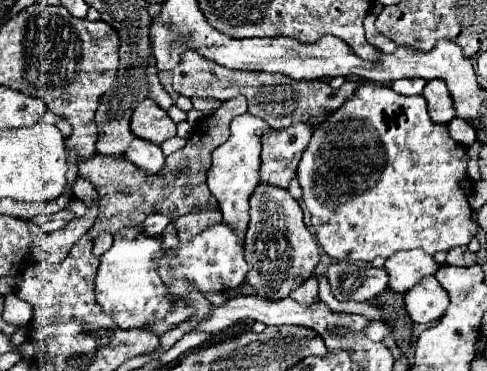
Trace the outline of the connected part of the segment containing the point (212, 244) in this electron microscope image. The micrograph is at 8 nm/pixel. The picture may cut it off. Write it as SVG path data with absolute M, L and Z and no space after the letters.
M216 224L216 226L206 228L190 244L178 244L178 248L174 250L172 256L168 252L164 252L164 256L158 260L158 264L160 264L160 276L168 284L170 294L180 296L180 298L174 300L174 308L166 316L166 322L164 324L154 324L152 332L156 336L174 328L178 322L186 320L192 314L190 308L184 302L184 294L190 288L188 280L192 280L200 292L224 292L224 290L240 286L246 278L246 272L248 272L240 236L234 230L230 230L226 224Z

